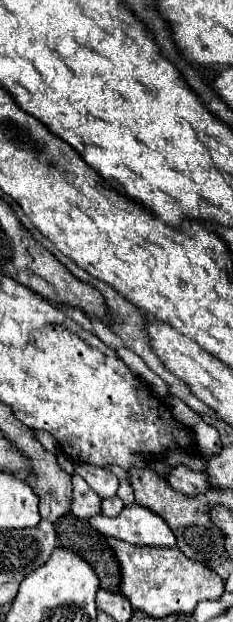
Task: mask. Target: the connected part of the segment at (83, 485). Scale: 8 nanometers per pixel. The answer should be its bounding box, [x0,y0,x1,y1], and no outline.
[72,475,102,519]

